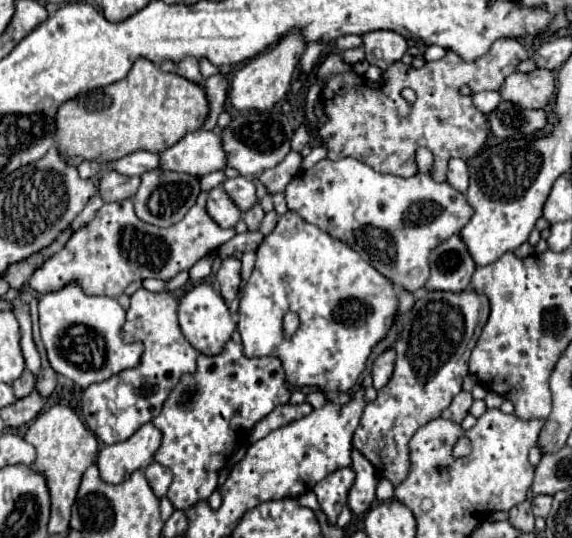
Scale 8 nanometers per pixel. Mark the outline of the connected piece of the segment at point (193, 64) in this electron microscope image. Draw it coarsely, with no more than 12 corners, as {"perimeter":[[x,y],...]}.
{"perimeter":[[194,57],[164,61],[160,69],[196,81],[202,81]]}

